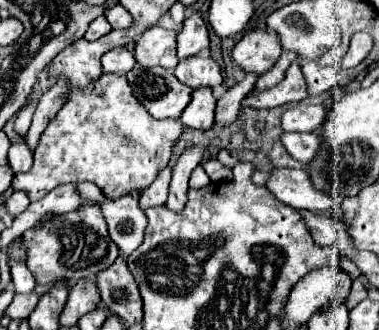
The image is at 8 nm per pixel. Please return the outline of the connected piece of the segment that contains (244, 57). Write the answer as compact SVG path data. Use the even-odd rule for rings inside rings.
M249 30L233 48L233 60L245 70L263 74L281 56L281 40L267 30Z

